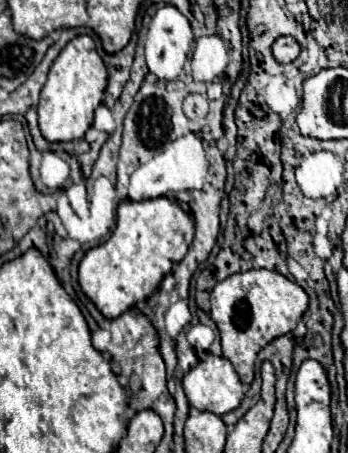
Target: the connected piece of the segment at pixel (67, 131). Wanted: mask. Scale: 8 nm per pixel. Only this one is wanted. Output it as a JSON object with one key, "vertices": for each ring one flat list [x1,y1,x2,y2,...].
{"vertices":[[80,34,70,40,58,58,52,62,48,80,40,92,38,122,42,136,48,142,66,142,84,138,86,130,92,126,94,110,102,104,104,90,108,86,108,70,100,54,96,52,94,38]]}

